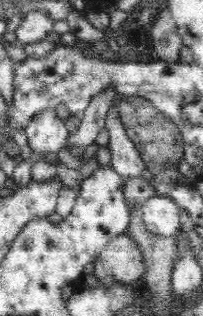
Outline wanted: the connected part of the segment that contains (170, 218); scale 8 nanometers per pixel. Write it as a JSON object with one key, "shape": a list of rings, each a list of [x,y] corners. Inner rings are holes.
{"shape":[[[156,193],[148,198],[139,210],[142,212],[142,220],[149,233],[166,238],[180,230],[179,205],[165,195]]]}

